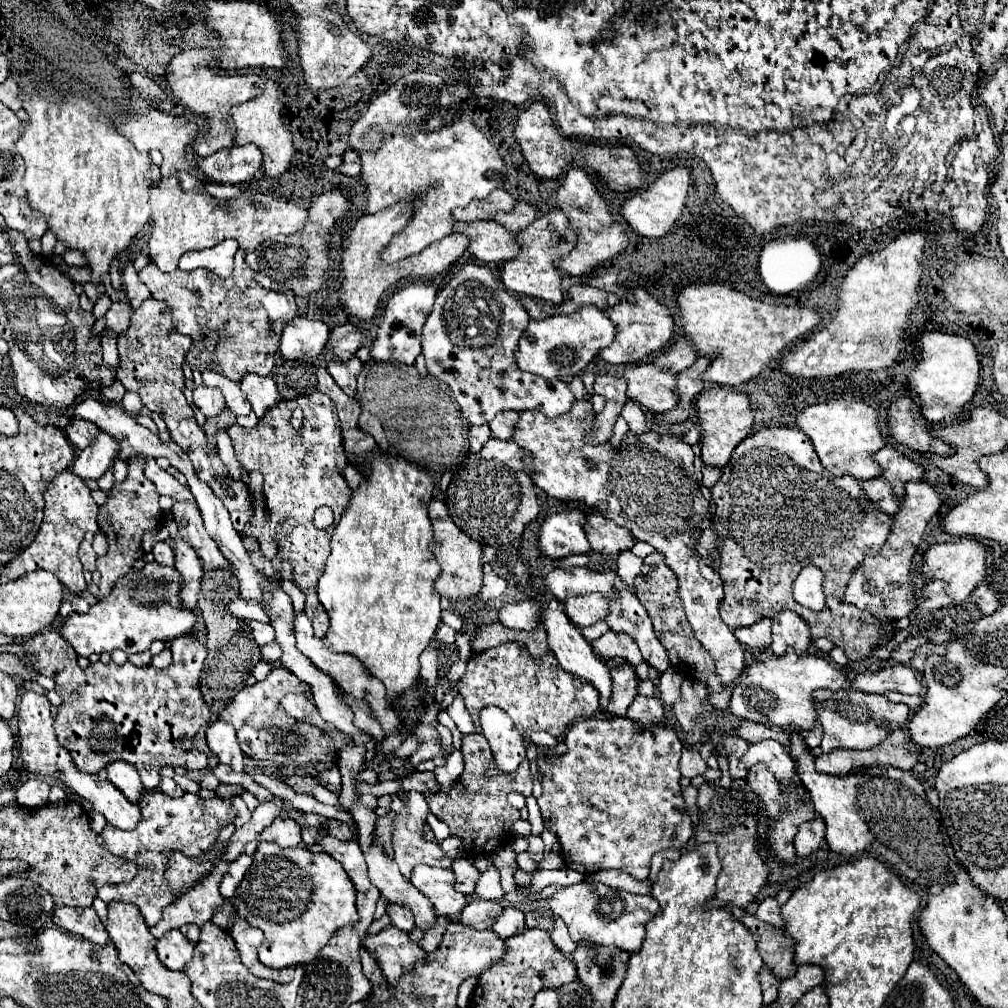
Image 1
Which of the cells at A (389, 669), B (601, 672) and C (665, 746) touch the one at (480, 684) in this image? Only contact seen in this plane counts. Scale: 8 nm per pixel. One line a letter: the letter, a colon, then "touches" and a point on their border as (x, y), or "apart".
A: apart
B: touches (578, 679)
C: touches (576, 720)

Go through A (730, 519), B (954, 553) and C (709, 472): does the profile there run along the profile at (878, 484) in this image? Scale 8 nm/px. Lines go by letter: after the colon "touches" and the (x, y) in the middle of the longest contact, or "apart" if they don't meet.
A: touches (872, 501)
B: apart
C: apart

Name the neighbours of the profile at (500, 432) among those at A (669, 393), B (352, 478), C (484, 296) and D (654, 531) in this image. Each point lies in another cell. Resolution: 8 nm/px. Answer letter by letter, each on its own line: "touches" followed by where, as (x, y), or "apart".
A: apart
B: apart
C: touches (503, 411)
D: touches (515, 425)

